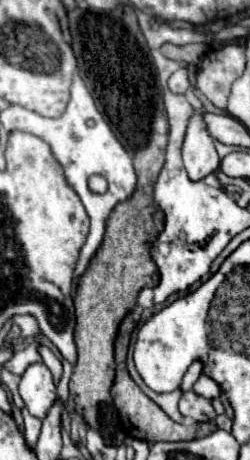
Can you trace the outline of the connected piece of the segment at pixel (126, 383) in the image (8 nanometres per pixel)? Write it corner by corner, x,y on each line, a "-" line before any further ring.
134,307
132,311
128,311
128,315
124,317
124,321
120,323
120,329
118,329
118,337
116,337
116,379
114,379
114,385
112,385
112,399
114,399
114,405
116,409
126,417
126,421
130,423
132,427
132,433
134,437
138,439
144,439
148,443
156,443
156,441
190,441
190,439
198,439
198,437
206,437
210,433
214,433
218,427
216,423
188,423
188,425
180,425
176,421
172,421
152,399
148,399
140,387
130,379
128,371
126,371
126,351
128,351
128,343
130,343
130,335
136,327
140,319
140,307

